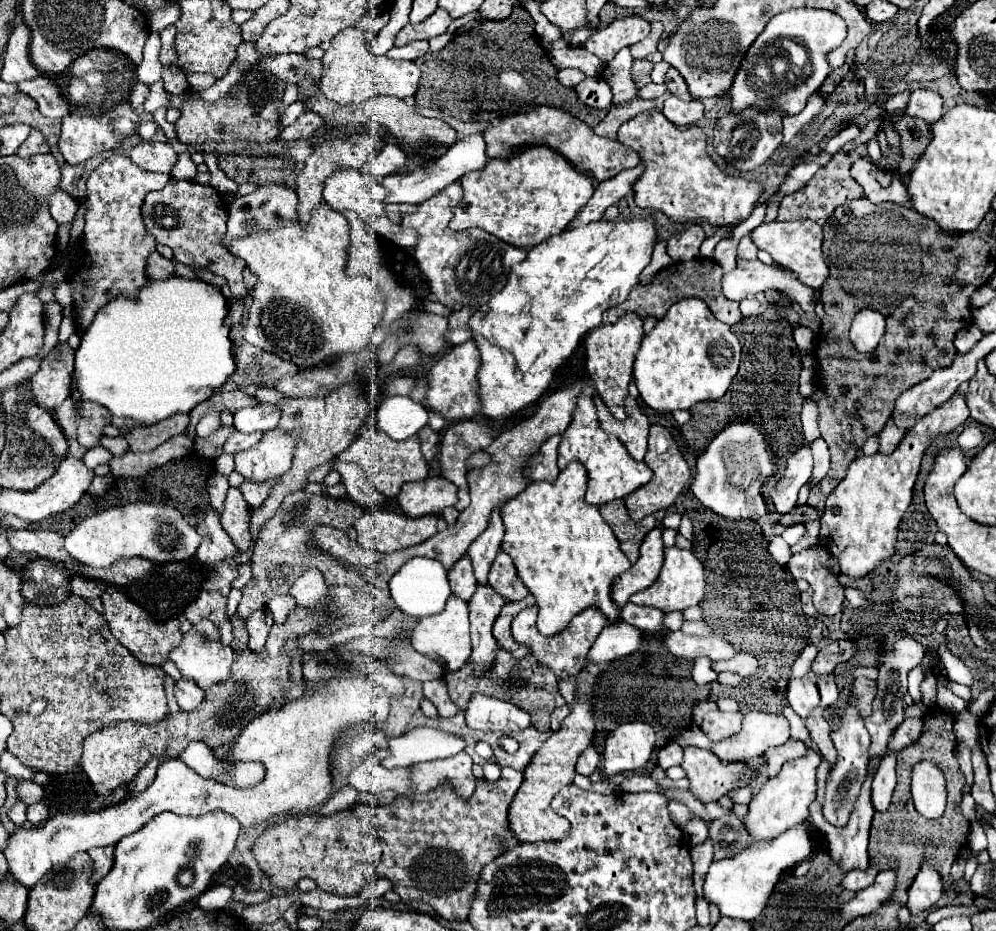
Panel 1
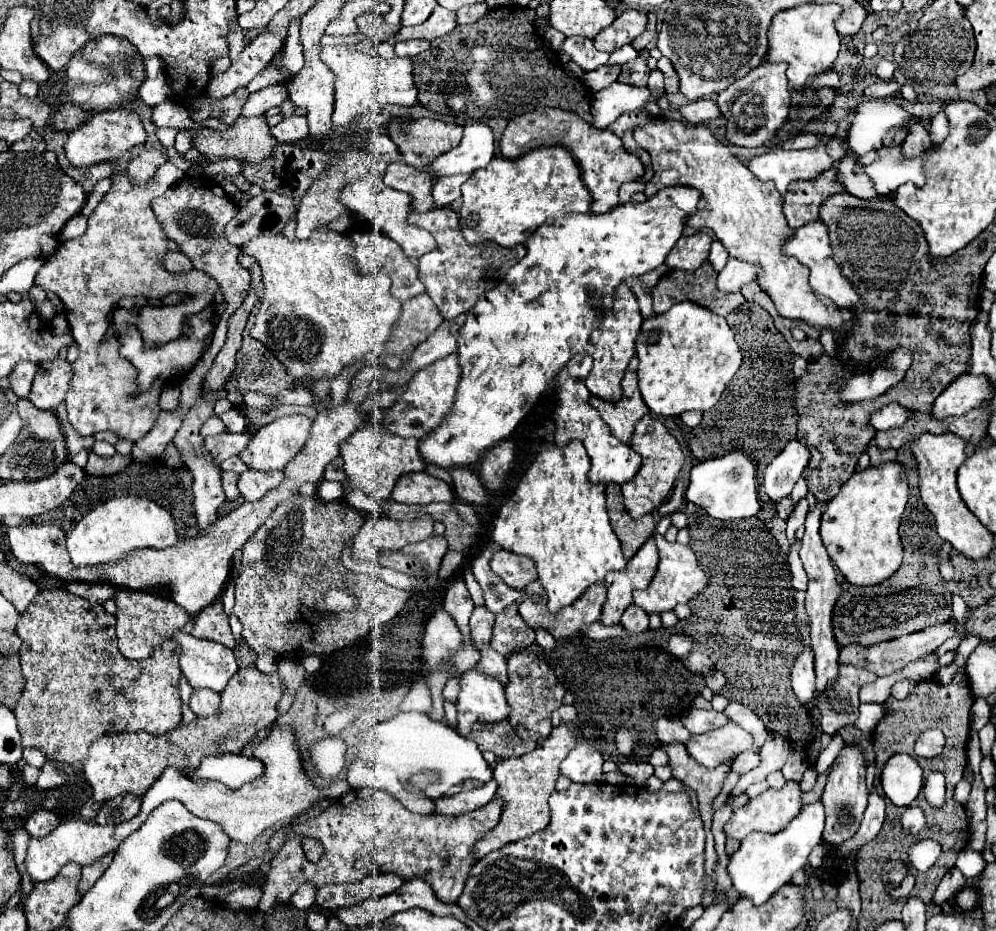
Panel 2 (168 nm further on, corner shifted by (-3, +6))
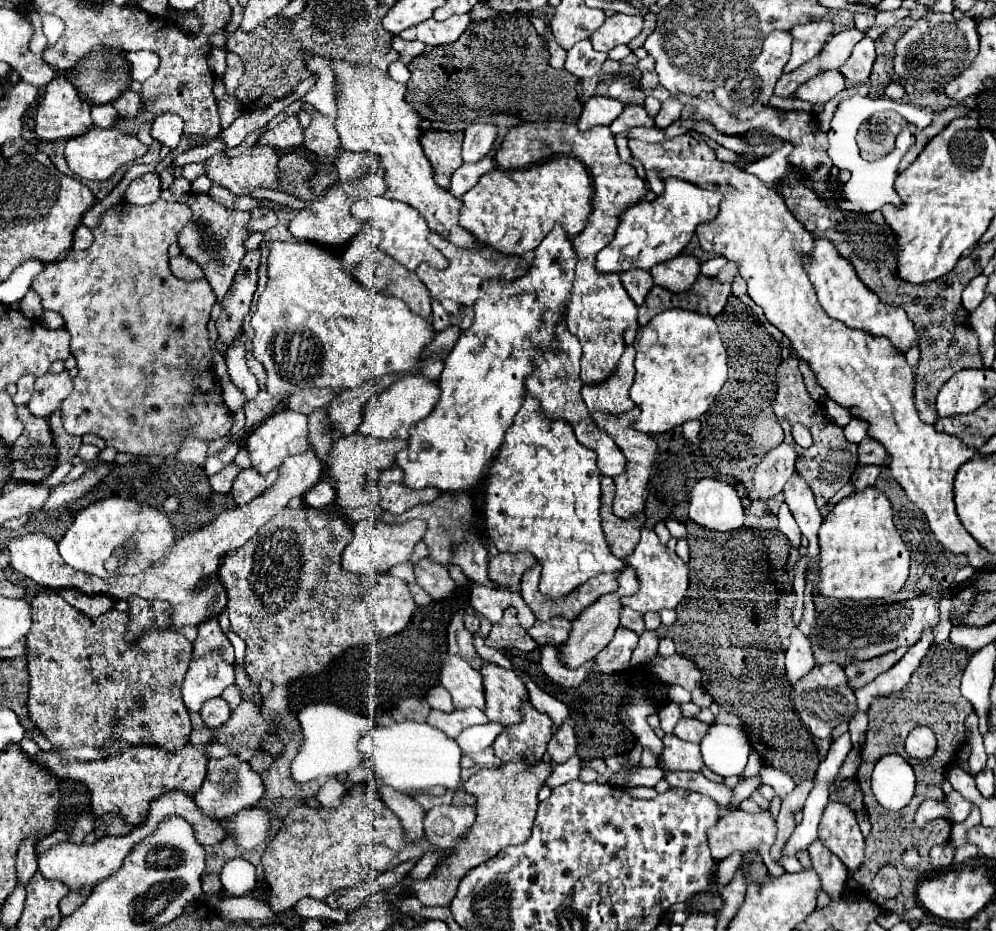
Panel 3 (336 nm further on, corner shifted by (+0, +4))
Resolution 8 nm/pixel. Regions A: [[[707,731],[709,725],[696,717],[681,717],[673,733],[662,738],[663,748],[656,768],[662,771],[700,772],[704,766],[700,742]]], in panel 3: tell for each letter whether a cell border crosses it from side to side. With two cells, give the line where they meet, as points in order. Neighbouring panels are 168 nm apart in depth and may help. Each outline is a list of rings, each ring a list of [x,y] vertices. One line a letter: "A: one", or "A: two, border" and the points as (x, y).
A: two, border (672, 735), (686, 740), (699, 743)

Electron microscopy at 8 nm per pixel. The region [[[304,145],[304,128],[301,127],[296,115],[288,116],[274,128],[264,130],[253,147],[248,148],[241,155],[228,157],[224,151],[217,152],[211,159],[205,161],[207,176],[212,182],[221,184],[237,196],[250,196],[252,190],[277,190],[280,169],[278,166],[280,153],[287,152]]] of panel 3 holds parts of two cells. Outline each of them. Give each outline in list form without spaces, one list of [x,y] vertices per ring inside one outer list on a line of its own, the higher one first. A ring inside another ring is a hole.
[[[290,115],[274,128],[264,130],[254,145],[256,147],[267,145],[280,153],[287,152],[304,145],[304,128],[301,127],[296,115]]]
[[[254,145],[234,158],[228,157],[224,151],[217,152],[211,159],[205,161],[205,165],[207,176],[211,183],[221,184],[223,188],[227,188],[227,190],[237,196],[250,196],[252,190],[262,188],[268,188],[269,190],[278,189],[279,159],[280,152],[275,151],[272,147],[267,145],[256,147]]]

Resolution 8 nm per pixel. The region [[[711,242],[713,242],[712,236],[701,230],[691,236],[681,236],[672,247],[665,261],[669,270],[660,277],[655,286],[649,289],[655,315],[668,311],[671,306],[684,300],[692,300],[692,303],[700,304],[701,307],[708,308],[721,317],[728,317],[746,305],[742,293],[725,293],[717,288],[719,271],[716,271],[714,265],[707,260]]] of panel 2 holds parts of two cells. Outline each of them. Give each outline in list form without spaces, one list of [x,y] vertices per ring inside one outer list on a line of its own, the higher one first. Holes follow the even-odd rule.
[[[705,230],[696,231],[691,236],[681,236],[666,257],[669,269],[696,271],[709,258],[712,236]]]
[[[707,259],[696,271],[685,271],[678,269],[669,269],[655,286],[649,289],[653,301],[653,310],[655,315],[662,314],[674,304],[684,300],[692,300],[692,303],[700,304],[701,307],[708,308],[709,311],[721,317],[728,317],[740,307],[746,305],[742,293],[725,293],[717,288],[717,277],[719,271],[716,271],[714,265]]]

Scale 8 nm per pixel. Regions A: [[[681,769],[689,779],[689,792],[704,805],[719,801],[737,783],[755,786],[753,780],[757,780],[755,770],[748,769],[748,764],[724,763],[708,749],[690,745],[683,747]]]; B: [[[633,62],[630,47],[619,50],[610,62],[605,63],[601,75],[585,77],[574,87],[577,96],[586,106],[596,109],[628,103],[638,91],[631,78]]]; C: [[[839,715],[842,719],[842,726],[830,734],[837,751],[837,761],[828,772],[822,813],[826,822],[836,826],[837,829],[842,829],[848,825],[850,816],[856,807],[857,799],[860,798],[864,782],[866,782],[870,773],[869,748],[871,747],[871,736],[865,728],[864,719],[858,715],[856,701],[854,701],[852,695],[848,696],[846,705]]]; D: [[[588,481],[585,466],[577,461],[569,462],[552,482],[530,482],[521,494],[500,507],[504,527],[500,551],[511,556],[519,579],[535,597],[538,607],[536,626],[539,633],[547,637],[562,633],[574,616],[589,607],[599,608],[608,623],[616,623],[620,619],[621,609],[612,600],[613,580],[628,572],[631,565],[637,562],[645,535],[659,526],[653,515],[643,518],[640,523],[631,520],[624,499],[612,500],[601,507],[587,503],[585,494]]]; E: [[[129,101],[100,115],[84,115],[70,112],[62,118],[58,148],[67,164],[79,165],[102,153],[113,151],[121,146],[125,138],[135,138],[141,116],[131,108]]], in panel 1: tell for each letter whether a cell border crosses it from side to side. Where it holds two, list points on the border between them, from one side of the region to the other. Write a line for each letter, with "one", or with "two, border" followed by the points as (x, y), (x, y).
A: one
B: two, border (600, 76), (611, 88), (611, 101), (613, 103)
C: one
D: two, border (600, 507), (599, 510), (602, 518), (619, 542), (620, 551), (631, 564)
E: one

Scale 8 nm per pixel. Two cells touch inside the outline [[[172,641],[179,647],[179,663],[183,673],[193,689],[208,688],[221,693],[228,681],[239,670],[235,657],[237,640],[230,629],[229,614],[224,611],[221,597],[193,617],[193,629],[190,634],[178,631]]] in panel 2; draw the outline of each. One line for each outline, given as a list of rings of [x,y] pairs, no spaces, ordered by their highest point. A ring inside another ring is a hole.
[[[221,597],[193,617],[192,635],[213,640],[224,647],[235,649],[237,640],[230,629],[229,614],[224,611]]]
[[[178,631],[172,636],[172,641],[179,647],[179,663],[183,673],[193,689],[208,688],[221,693],[228,685],[228,681],[239,670],[235,657],[235,649],[224,647],[213,640],[196,638],[192,633]]]

